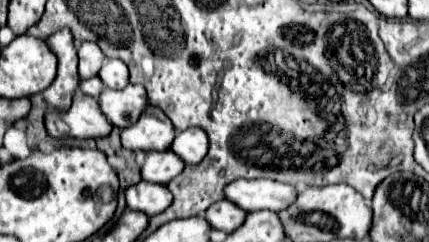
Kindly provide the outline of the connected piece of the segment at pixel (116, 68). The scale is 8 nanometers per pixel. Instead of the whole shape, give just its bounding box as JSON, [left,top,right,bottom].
[98,58,128,88]

